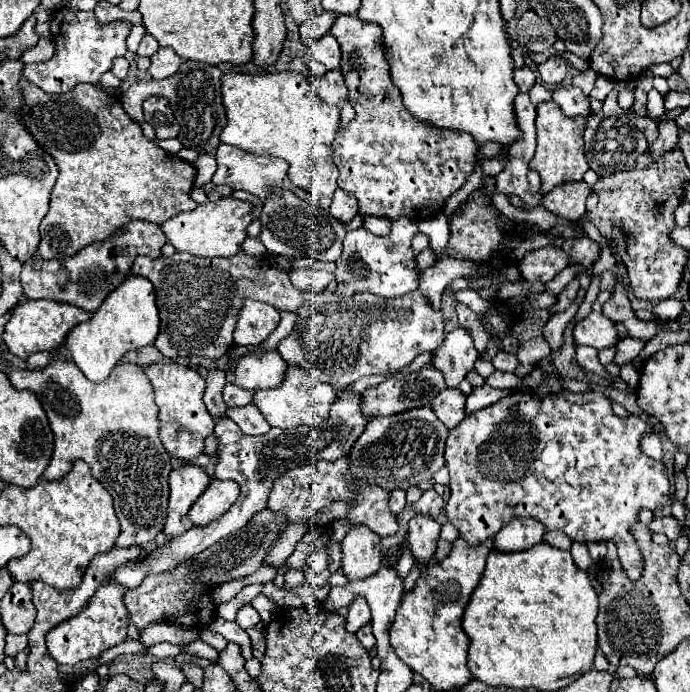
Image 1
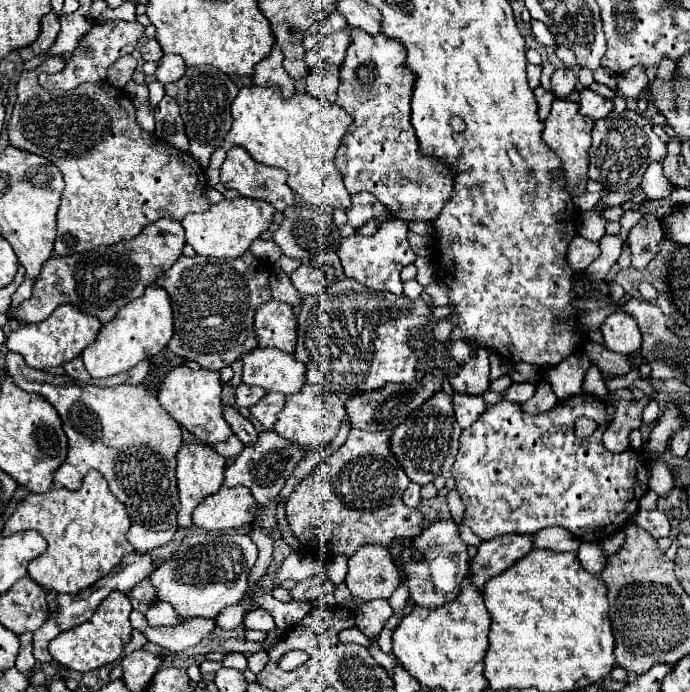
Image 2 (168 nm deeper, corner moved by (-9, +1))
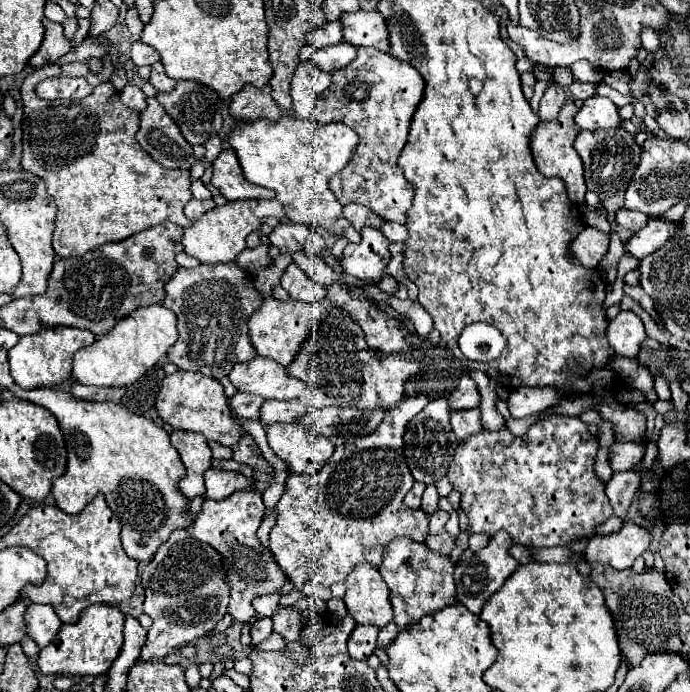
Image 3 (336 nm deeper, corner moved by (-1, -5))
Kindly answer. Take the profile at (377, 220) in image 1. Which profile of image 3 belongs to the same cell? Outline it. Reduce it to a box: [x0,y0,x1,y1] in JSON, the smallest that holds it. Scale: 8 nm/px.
[229,117,361,243]

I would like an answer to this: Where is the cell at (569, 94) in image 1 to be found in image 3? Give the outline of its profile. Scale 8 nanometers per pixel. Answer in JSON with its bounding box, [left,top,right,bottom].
[575,95,619,131]

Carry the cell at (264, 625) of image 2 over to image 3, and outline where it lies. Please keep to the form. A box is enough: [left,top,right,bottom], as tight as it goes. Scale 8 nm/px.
[251,617,273,645]

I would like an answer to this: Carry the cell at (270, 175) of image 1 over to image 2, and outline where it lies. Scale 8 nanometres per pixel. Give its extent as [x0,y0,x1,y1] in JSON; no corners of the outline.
[221,147,295,211]

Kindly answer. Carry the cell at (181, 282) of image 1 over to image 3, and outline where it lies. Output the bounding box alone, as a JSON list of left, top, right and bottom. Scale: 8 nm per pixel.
[163,261,263,379]

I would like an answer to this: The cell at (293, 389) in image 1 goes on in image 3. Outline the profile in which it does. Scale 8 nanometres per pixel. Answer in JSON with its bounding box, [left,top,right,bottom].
[265,423,333,473]

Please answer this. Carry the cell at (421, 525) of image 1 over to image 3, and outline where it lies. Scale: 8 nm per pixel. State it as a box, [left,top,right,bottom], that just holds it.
[379,537,457,629]

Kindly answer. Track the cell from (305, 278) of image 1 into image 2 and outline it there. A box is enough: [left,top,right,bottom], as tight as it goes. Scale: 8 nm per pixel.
[291,265,329,297]

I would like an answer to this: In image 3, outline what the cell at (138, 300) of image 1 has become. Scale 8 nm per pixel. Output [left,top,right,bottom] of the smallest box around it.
[73,303,177,387]

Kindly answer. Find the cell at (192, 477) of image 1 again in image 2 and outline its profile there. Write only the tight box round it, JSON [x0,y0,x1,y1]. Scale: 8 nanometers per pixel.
[177,441,225,529]

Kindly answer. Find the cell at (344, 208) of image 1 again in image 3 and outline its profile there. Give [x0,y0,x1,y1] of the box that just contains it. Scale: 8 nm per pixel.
[343,203,383,231]

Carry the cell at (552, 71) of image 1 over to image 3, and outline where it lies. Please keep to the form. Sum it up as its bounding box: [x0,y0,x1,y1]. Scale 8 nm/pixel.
[539,83,565,121]

